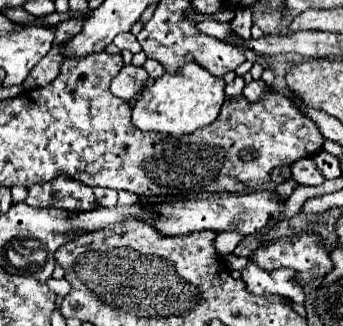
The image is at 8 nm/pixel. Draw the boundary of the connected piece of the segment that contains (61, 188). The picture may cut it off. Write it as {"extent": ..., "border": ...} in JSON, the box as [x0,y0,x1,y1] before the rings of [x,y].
{"extent":[25,178,97,212],"border":[[[55,178],[53,182],[43,186],[31,186],[25,202],[29,202],[29,206],[35,208],[61,208],[73,212],[87,212],[97,208],[93,188],[71,178]]]}

